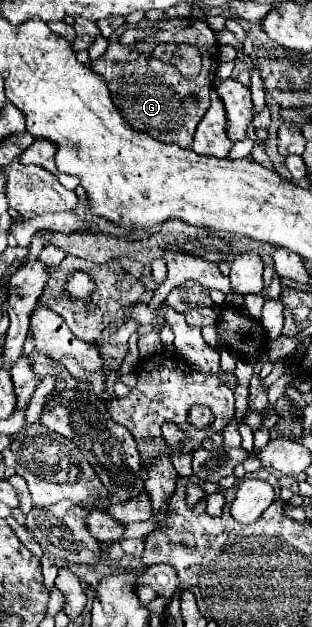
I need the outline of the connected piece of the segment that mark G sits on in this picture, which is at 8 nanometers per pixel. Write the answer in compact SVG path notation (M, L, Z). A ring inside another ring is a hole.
M184 17L184 19L162 19L162 21L142 21L140 27L156 27L162 29L160 35L154 37L154 43L162 41L172 41L172 43L192 43L194 47L200 49L202 53L202 71L200 77L194 81L188 81L182 77L182 73L164 61L156 61L150 55L150 49L140 51L138 45L134 47L122 47L118 43L118 37L126 27L116 29L110 39L108 39L108 49L104 51L102 57L96 61L90 61L90 69L96 73L102 73L104 81L108 83L108 89L112 93L112 99L116 107L120 109L122 117L138 131L150 133L150 137L166 141L166 143L176 143L180 147L190 147L192 137L196 131L196 125L204 117L204 113L210 109L210 89L212 89L212 79L218 69L218 41L214 37L214 31L208 29L208 25L200 19L194 17ZM190 93L194 93L200 101L192 103L186 99Z

